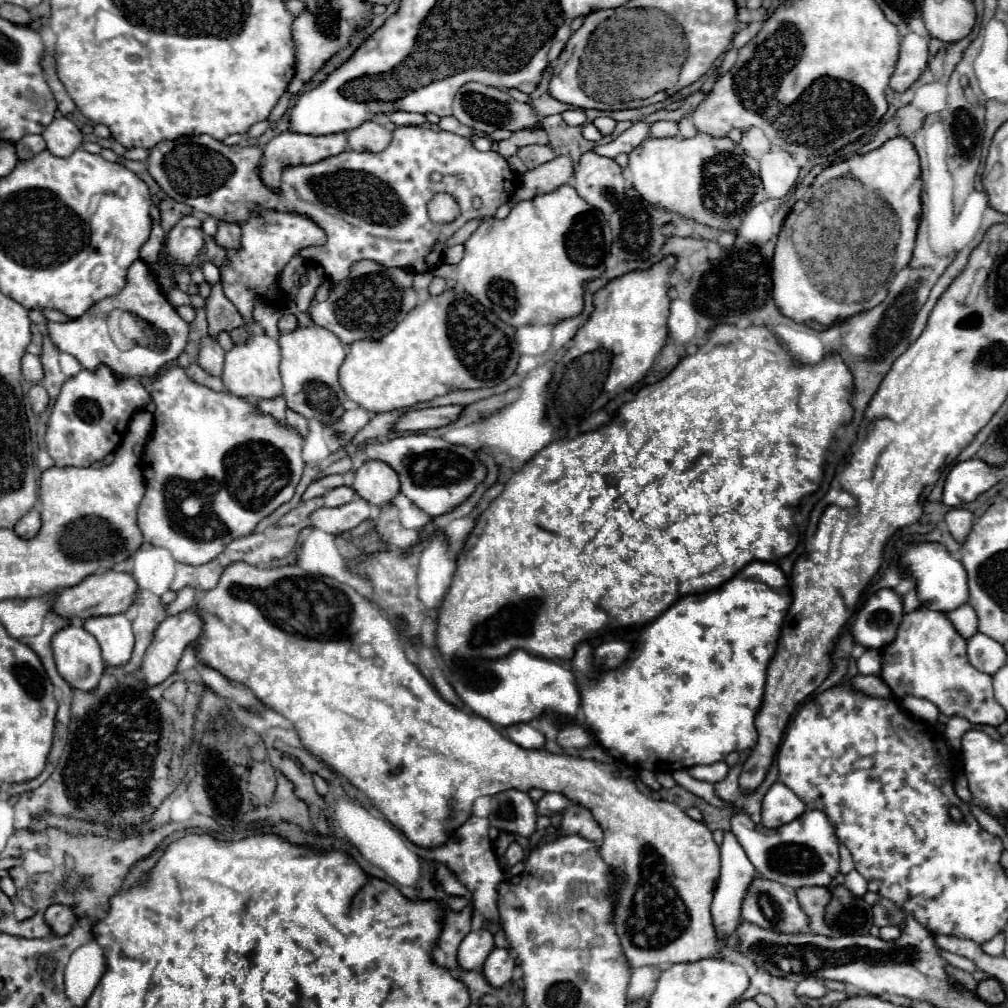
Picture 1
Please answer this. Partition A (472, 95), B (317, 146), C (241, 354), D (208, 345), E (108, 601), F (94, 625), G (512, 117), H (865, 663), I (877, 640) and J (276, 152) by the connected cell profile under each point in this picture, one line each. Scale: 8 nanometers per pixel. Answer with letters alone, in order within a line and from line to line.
A G
B J
C
D
E
F
H
I

